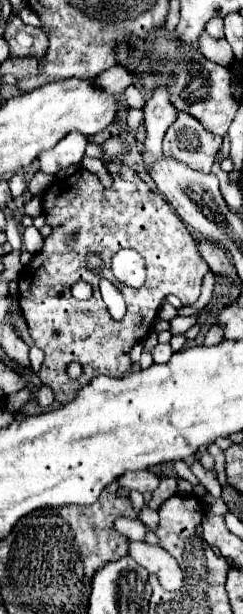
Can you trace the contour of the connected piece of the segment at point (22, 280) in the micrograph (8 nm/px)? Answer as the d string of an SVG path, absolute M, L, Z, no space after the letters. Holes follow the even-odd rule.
M113 163L111 189L105 189L97 175L87 169L57 179L43 195L43 215L53 227L53 233L45 239L43 249L19 273L19 307L35 345L45 351L43 367L37 373L39 379L53 389L59 403L69 403L75 397L75 391L93 377L123 377L129 373L133 365L129 351L137 341L149 335L163 299L171 293L185 303L197 301L203 275L209 267L201 259L193 235L171 211L169 203L161 195L155 195L133 169L121 163ZM63 217L67 217L67 221L59 223ZM123 247L143 255L147 281L137 289L119 287L127 303L127 313L123 321L113 321L99 293L99 277L91 277L85 269L85 255L89 251L101 253L105 263L103 277L117 283L111 273L111 257ZM77 281L91 283L91 299L77 301L71 297L71 287ZM71 361L83 365L83 375L77 381L69 379L65 371Z

